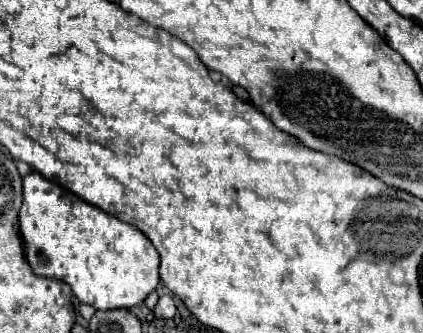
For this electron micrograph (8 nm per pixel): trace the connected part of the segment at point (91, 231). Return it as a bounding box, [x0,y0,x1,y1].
[20,172,160,310]

